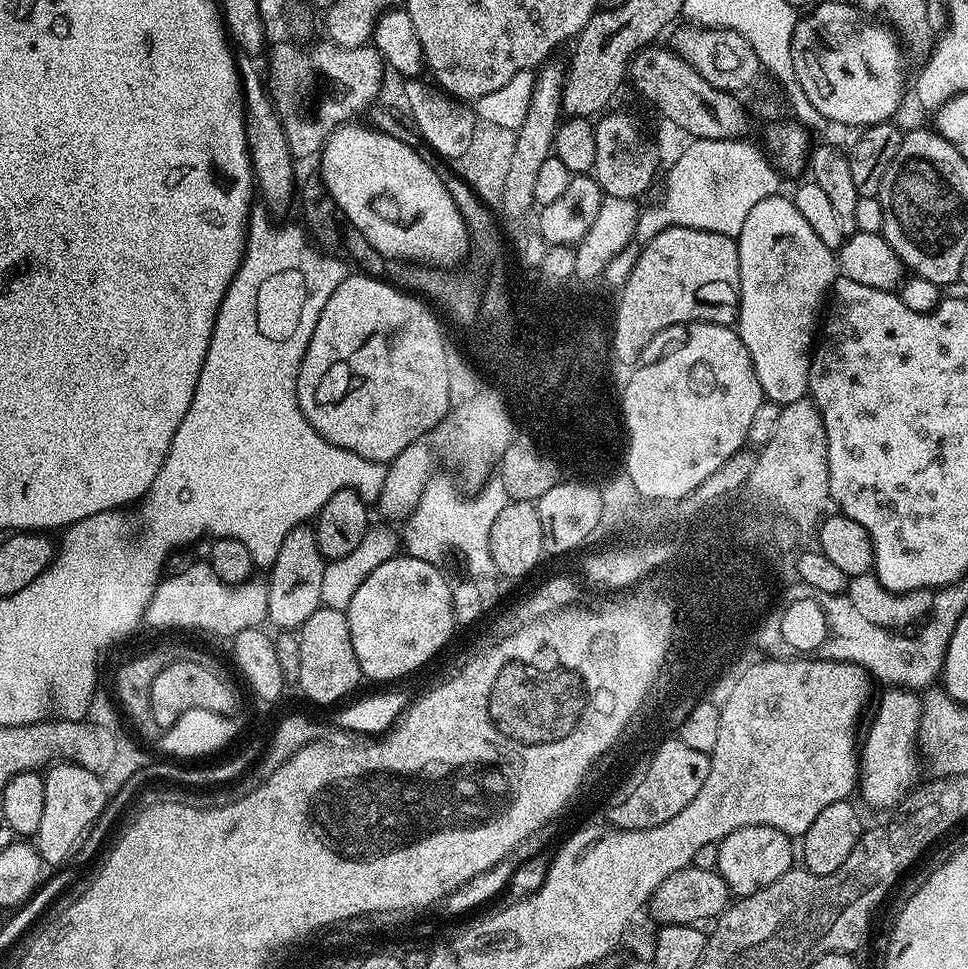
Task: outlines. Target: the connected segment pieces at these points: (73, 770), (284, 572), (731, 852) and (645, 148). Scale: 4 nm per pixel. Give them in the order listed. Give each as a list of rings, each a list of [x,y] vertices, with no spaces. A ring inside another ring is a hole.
[[[56,762],[43,773],[46,807],[42,809],[42,826],[38,826],[34,847],[45,865],[60,864],[84,840],[86,833],[102,814],[106,803],[104,784],[99,775],[77,764]]]
[[[301,526],[290,530],[278,558],[270,565],[272,577],[266,580],[268,585],[268,620],[276,623],[280,630],[296,630],[321,608],[322,574],[326,561],[320,553],[316,541],[316,529],[312,526]]]
[[[742,826],[742,830],[734,830],[734,834],[726,834],[726,838],[720,841],[719,846],[715,869],[728,884],[729,893],[736,898],[754,894],[770,886],[770,882],[778,882],[778,878],[782,878],[782,874],[786,874],[794,866],[793,837],[788,836],[782,830],[774,830],[774,826]]]
[[[612,112],[601,115],[595,121],[596,130],[596,161],[591,175],[596,177],[598,186],[607,198],[626,198],[639,201],[640,195],[656,180],[656,171],[660,168],[660,152],[656,149],[654,141],[648,137],[648,132],[628,112]]]

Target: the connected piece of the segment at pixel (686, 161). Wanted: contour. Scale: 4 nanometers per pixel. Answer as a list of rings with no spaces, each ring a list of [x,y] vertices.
[[[748,138],[734,140],[698,140],[693,139],[676,156],[676,161],[668,168],[668,177],[664,180],[664,197],[660,204],[653,208],[645,207],[636,223],[635,239],[641,245],[648,244],[650,238],[662,234],[664,228],[682,226],[694,230],[710,230],[714,234],[726,234],[733,238],[739,237],[750,210],[762,202],[762,198],[770,198],[781,191],[781,173],[766,155],[765,149],[751,144]]]

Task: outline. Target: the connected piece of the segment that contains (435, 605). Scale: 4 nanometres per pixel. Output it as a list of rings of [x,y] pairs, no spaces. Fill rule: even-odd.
[[[405,554],[391,556],[350,598],[347,606],[350,622],[350,642],[354,642],[354,654],[358,666],[369,680],[396,680],[399,676],[408,676],[416,672],[448,639],[454,631],[452,617],[452,587],[440,569],[430,561],[419,561],[418,558]]]

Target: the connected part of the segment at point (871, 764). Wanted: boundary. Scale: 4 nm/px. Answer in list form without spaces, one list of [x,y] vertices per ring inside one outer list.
[[[895,686],[884,691],[876,709],[875,704],[871,709],[872,721],[858,748],[858,796],[872,808],[892,810],[912,791],[920,768],[922,772],[916,742],[921,697],[915,691]]]

